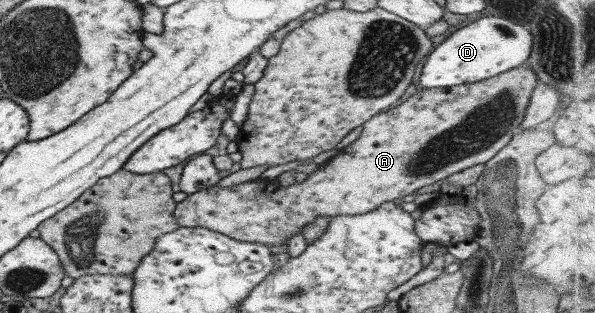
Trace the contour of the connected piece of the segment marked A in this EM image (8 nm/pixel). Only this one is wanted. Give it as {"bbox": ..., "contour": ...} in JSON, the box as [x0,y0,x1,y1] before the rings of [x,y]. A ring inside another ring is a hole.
{"bbox":[172,65,536,248],"contour":[[[521,65],[477,83],[422,89],[394,108],[377,113],[364,122],[355,141],[308,174],[303,182],[283,187],[274,179],[253,179],[231,187],[212,185],[177,202],[172,212],[173,218],[181,228],[207,228],[237,242],[255,242],[265,244],[267,248],[287,245],[287,240],[293,234],[301,232],[301,228],[305,224],[311,224],[317,216],[327,216],[331,219],[335,216],[365,214],[379,204],[403,198],[419,190],[421,186],[433,184],[436,180],[475,164],[484,164],[493,158],[497,150],[502,149],[514,134],[521,131],[519,124],[536,81],[535,73],[529,67]]]}

